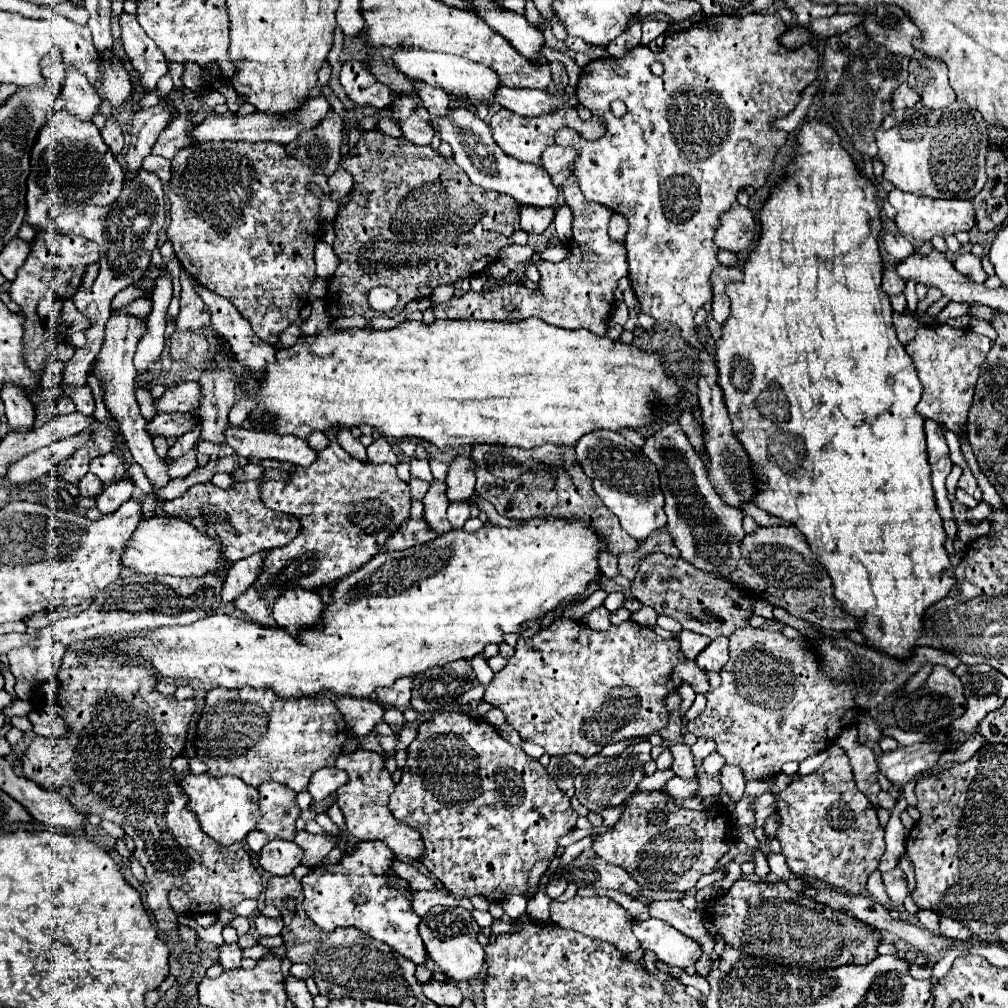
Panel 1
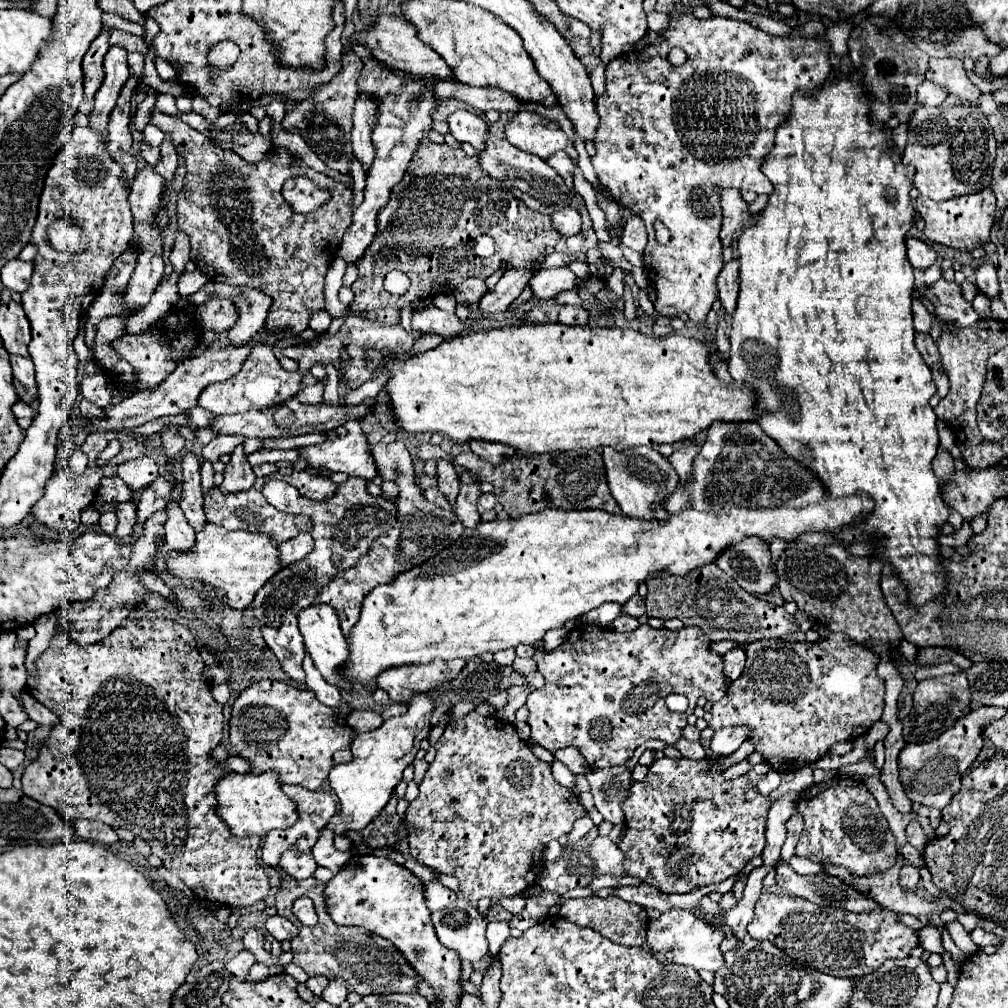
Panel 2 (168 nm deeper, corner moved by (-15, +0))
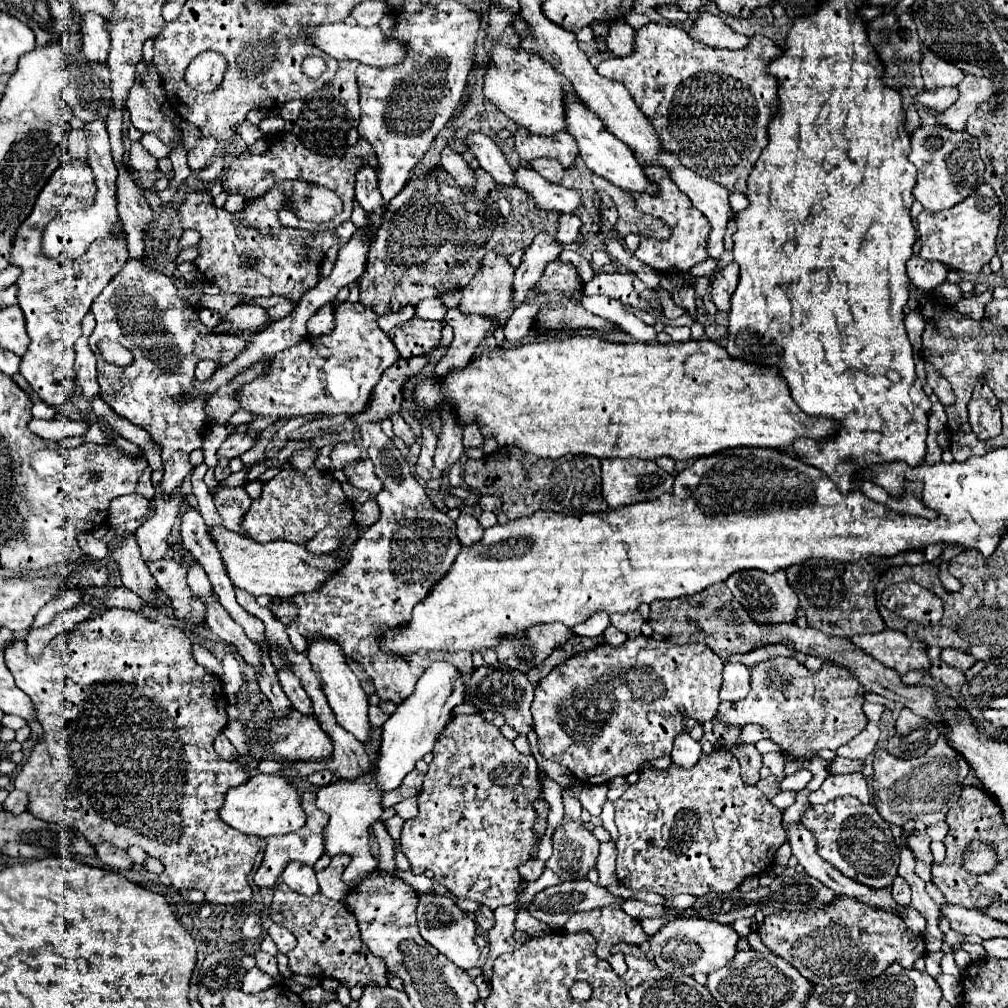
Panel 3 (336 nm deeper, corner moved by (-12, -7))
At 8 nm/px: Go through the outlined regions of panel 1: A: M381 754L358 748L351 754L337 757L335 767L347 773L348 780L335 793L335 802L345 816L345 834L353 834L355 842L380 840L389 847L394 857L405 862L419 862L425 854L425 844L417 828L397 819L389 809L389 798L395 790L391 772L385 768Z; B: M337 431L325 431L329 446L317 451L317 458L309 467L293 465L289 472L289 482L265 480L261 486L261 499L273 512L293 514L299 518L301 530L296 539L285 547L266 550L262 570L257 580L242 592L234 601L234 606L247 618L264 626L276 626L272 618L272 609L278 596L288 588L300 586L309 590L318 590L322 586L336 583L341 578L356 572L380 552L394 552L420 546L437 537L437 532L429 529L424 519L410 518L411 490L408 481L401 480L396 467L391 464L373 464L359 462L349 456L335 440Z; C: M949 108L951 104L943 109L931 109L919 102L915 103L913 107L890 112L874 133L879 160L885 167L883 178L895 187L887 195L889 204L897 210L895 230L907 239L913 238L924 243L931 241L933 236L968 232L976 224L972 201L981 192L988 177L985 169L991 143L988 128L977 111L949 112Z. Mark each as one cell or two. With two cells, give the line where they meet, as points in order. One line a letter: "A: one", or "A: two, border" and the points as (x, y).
A: one
B: two, border (409, 516), (388, 538), (384, 550)
C: two, border (895, 189), (926, 197), (971, 201)

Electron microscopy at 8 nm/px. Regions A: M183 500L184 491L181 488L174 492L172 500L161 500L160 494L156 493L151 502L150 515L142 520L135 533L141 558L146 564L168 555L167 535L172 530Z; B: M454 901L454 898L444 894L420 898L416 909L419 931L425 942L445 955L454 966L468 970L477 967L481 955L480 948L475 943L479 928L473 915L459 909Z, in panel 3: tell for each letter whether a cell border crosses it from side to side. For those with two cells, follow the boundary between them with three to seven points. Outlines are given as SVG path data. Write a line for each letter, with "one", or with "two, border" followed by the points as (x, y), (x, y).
A: one
B: one

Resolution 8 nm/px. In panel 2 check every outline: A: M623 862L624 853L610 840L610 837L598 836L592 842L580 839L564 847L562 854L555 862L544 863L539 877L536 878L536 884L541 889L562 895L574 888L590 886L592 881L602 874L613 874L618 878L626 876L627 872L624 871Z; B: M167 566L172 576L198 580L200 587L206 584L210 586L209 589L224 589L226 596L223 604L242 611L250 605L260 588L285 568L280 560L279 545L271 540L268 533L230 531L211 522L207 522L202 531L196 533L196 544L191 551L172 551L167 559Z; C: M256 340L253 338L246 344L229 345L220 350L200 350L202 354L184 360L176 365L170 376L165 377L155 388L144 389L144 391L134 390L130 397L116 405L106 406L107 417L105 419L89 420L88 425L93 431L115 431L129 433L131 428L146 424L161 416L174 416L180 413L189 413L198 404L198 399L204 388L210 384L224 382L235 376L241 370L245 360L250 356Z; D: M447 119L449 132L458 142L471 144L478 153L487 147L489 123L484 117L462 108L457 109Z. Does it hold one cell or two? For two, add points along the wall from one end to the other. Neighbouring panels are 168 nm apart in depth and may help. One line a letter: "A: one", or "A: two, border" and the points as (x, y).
A: one
B: one
C: one
D: one

